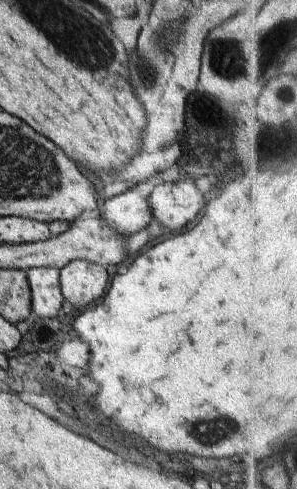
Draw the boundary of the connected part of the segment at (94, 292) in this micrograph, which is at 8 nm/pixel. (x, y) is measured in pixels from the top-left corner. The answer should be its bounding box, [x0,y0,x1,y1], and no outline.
[60,260,112,311]

